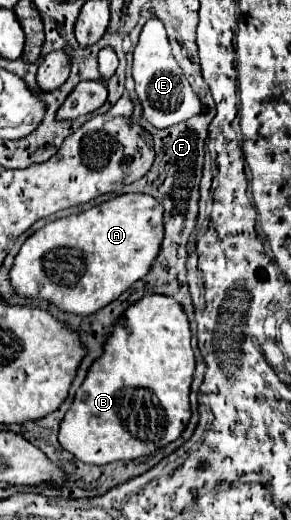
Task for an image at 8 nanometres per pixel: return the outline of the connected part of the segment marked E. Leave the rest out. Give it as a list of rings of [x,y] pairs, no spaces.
[[[157,17],[149,19],[143,25],[143,31],[139,35],[139,43],[133,51],[133,79],[135,79],[137,95],[143,105],[143,117],[159,129],[187,121],[187,119],[199,115],[203,109],[201,99],[195,95],[187,77],[183,75],[181,67],[177,65],[177,61],[171,53],[171,45],[169,45],[165,27]]]

